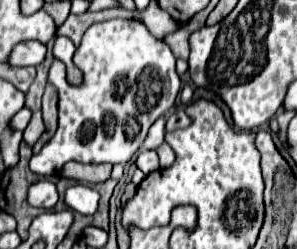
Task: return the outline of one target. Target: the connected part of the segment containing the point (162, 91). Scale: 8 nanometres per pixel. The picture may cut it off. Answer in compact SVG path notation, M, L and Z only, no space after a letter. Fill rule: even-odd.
M112 19L90 26L82 36L80 46L74 52L74 66L82 72L82 84L72 86L66 80L66 66L58 60L52 62L48 70L48 82L58 92L58 130L42 146L38 154L30 158L30 170L36 172L36 160L40 158L40 170L44 172L44 162L50 162L50 156L58 160L62 156L62 166L70 160L86 164L126 164L142 146L148 128L174 106L180 92L180 78L176 74L176 58L166 42L156 40L146 26L138 20Z

